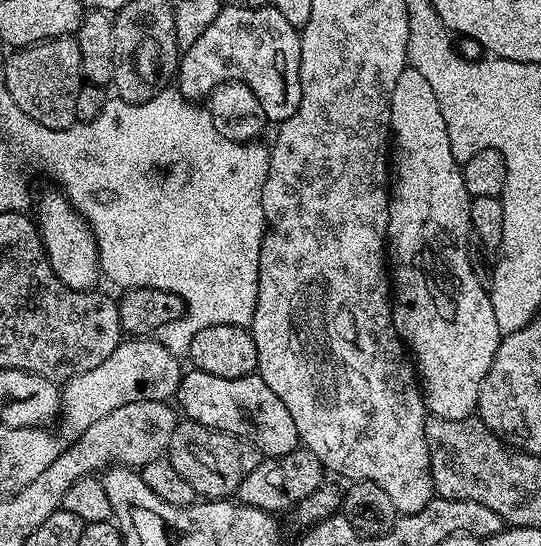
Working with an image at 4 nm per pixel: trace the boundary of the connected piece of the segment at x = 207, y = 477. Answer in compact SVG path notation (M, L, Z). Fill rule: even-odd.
M185 418L177 423L171 434L167 459L179 474L183 474L183 478L187 478L198 497L229 498L236 493L239 482L243 482L243 478L261 463L263 456L252 444L230 432L220 432Z

